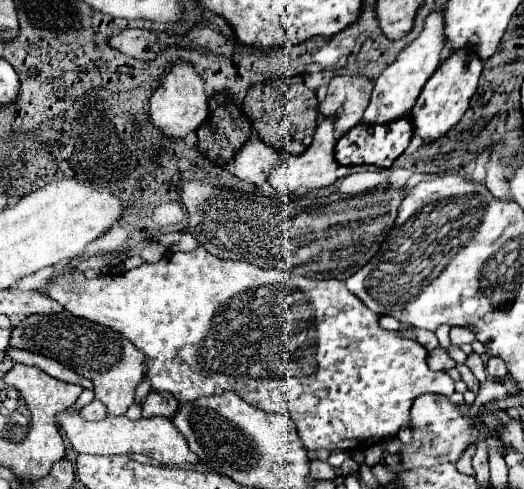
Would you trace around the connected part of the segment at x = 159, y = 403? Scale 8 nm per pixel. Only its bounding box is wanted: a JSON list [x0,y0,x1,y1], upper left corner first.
[142,392,178,418]

